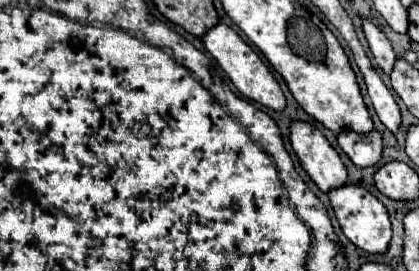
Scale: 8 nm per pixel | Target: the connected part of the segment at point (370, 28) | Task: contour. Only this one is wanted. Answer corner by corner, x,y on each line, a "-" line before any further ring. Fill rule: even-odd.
364,20
362,26
364,26
364,34
366,34
366,40
370,44
370,50
372,50
376,64
384,70
384,74
390,74
394,68
396,56
394,56
394,50
390,46
386,34
382,30
378,30
370,20

